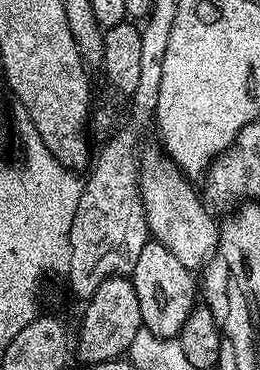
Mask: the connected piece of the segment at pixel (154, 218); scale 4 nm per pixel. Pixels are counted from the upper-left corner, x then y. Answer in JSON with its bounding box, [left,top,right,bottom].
[137,152,218,269]

